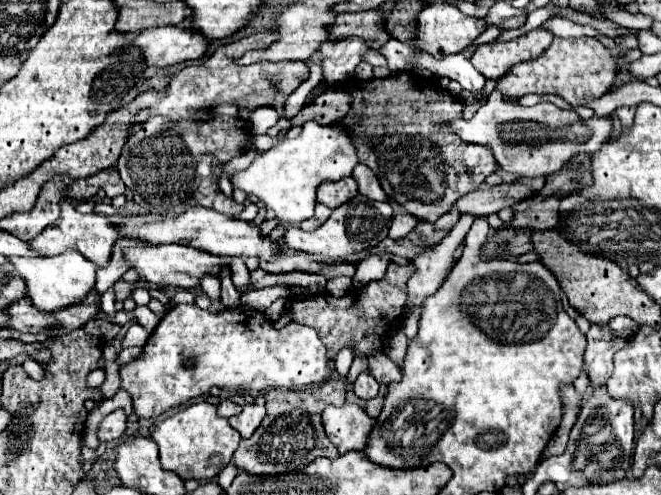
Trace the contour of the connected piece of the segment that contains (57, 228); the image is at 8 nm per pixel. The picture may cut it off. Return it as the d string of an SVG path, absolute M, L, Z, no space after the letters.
M61 201L61 215L57 219L57 225L43 229L35 239L31 239L29 247L39 255L59 255L65 251L79 251L91 263L103 267L107 265L111 257L111 249L117 239L119 233L115 233L115 225L107 217L97 213L79 213L69 201Z

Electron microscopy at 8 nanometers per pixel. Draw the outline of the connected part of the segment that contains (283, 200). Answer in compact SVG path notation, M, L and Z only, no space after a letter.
M307 121L295 139L283 139L277 147L259 153L247 169L227 177L235 189L241 189L247 197L257 197L265 209L273 211L279 219L277 227L299 227L305 219L313 217L317 185L327 179L349 177L355 165L355 147L347 141L347 133L339 133L331 125Z

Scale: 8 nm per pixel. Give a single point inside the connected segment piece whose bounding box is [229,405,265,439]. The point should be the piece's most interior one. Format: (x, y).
(248, 420)

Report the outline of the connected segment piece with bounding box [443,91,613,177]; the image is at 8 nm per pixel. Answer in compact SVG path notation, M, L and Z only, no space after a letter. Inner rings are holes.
M493 91L491 97L487 99L487 103L483 103L471 119L453 119L453 121L447 121L443 125L447 125L461 141L489 147L495 161L505 171L511 171L511 173L521 175L521 177L549 177L551 173L557 173L573 155L577 155L581 151L583 153L595 153L595 149L599 149L599 145L611 137L611 127L613 127L613 121L609 117L597 117L595 115L593 119L585 121L585 125L591 131L589 139L585 139L585 141L555 139L555 141L543 143L539 147L531 147L527 137L517 135L517 123L519 121L537 121L537 123L547 125L547 127L561 127L561 125L571 125L571 123L581 121L581 119L573 109L565 111L565 109L559 109L557 105L553 105L549 101L541 101L533 107L523 107L521 103L501 99L501 95Z

